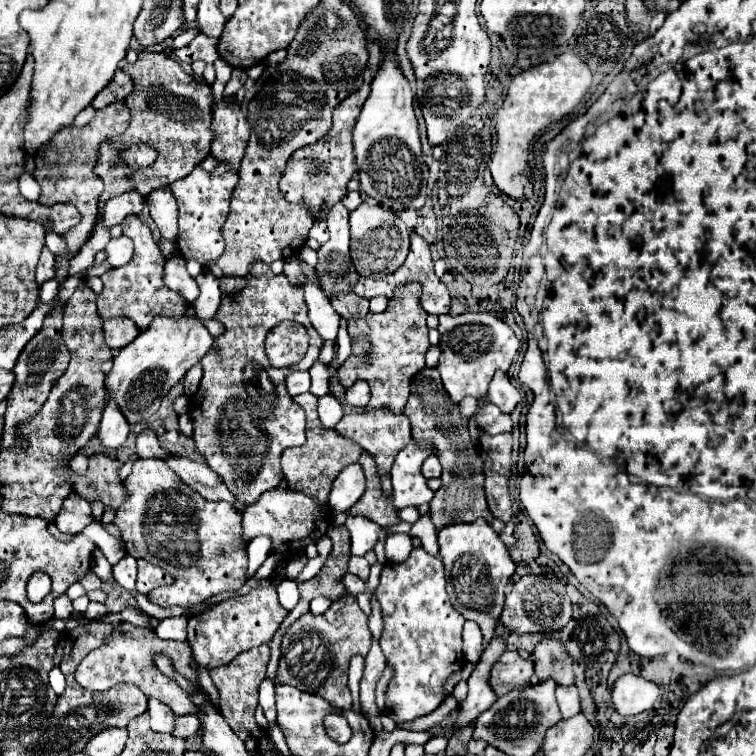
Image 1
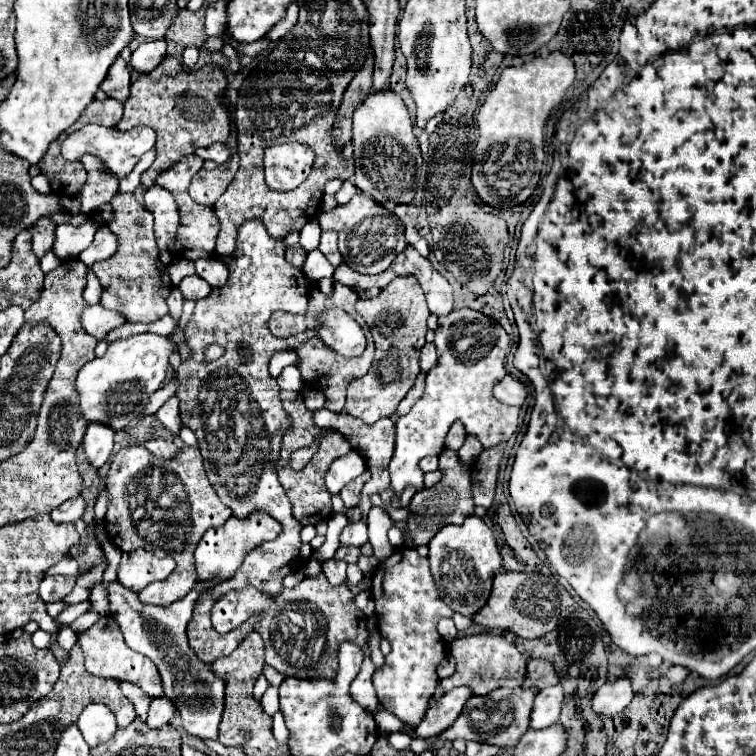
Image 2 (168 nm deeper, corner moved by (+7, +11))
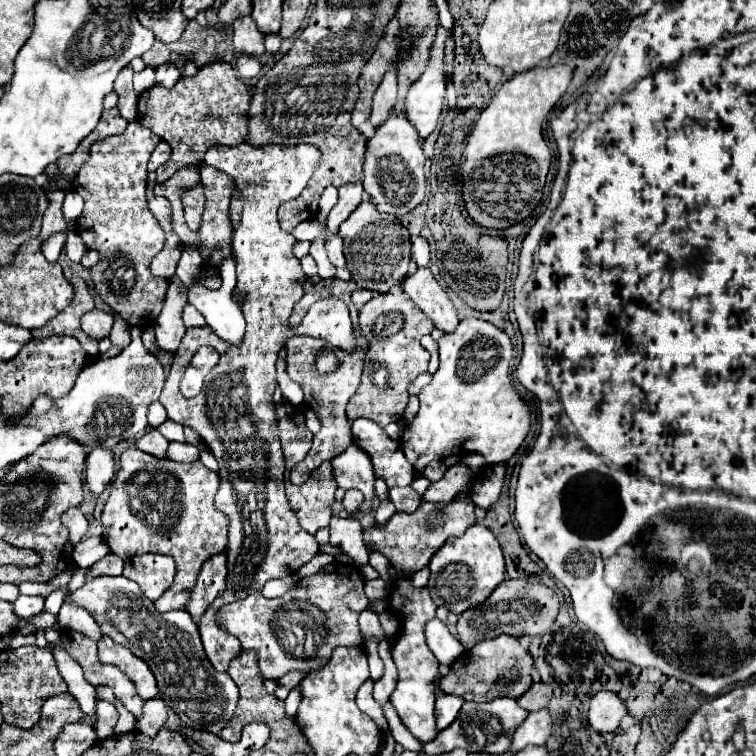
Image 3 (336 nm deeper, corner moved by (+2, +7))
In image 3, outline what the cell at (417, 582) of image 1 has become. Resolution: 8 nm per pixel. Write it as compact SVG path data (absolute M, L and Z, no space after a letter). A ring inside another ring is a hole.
M398 579L390 591L390 601L394 607L394 613L402 621L400 635L396 643L392 645L392 659L398 667L398 685L390 697L392 705L396 707L402 723L408 727L408 731L420 739L422 743L430 743L440 733L436 729L436 717L434 717L434 699L436 699L436 679L438 679L438 659L426 645L424 637L424 625L436 615L436 603L430 599L430 593L426 587L416 589L412 587L410 579Z

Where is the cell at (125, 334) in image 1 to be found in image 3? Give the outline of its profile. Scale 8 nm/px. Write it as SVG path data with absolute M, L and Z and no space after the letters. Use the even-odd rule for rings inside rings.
M92 309L92 311L84 313L82 319L80 319L80 325L82 325L84 333L88 333L94 339L108 337L108 333L112 329L112 323L114 323L114 317L110 313L100 311L100 309Z

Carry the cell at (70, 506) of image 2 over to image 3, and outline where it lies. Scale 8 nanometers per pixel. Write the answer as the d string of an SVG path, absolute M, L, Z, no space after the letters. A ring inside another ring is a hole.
M78 507L68 509L68 513L62 515L62 523L70 531L70 537L68 539L70 539L72 545L76 545L84 537L84 533L88 529L88 519L84 517L84 513Z

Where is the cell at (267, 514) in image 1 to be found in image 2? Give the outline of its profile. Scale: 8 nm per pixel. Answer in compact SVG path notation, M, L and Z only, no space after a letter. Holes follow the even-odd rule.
M253 511L243 519L231 515L221 527L207 529L207 533L201 537L201 541L195 549L195 567L197 567L199 581L211 579L213 575L219 575L221 579L233 577L233 573L241 567L247 553L251 549L255 549L257 545L261 545L263 541L275 539L281 533L281 529L283 529L283 525L279 525L277 519L273 519L271 515L261 513L261 511Z

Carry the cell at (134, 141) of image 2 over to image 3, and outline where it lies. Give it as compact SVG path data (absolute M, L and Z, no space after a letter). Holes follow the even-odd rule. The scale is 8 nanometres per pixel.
M128 123L122 135L106 137L92 145L90 159L84 163L74 179L74 191L84 197L84 213L76 219L76 233L84 239L88 249L96 249L100 261L90 269L98 297L108 303L130 325L152 323L164 303L168 281L152 277L148 265L164 247L164 231L146 207L148 159L160 137L140 123ZM126 269L134 269L134 287L128 295L114 295L114 281L120 283Z

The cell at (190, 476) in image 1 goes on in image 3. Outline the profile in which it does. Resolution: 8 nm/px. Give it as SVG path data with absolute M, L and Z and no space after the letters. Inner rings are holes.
M150 429L146 431L140 439L136 439L136 447L144 453L150 453L154 457L164 457L166 453L166 439L156 431L156 429Z

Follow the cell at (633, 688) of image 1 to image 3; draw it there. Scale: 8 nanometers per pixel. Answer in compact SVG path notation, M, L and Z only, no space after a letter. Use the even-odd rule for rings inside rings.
M600 691L590 701L588 723L600 735L614 733L624 715L626 715L626 705L620 701L620 697L612 691Z

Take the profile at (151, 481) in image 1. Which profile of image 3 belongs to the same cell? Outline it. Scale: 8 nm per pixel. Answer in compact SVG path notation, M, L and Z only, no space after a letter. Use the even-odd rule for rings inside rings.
M126 449L118 459L116 481L112 483L110 499L102 511L102 535L110 549L122 559L144 553L174 557L176 577L172 587L154 603L158 613L184 609L204 561L226 549L228 521L214 509L214 495L218 487L218 473L210 471L200 461L174 463L168 459L156 459L138 449ZM146 469L150 469L150 475L138 477L140 473L146 473ZM152 469L158 469L158 473L152 473ZM126 481L148 483L136 487Z

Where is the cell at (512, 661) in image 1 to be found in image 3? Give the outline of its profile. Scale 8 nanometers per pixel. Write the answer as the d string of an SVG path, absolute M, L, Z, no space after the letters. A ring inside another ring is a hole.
M500 635L478 643L474 649L458 657L452 663L448 675L438 679L438 687L444 693L452 693L462 697L464 701L476 701L476 703L492 701L496 697L518 699L532 685L532 667L534 667L534 659L530 651L522 647L516 637Z

